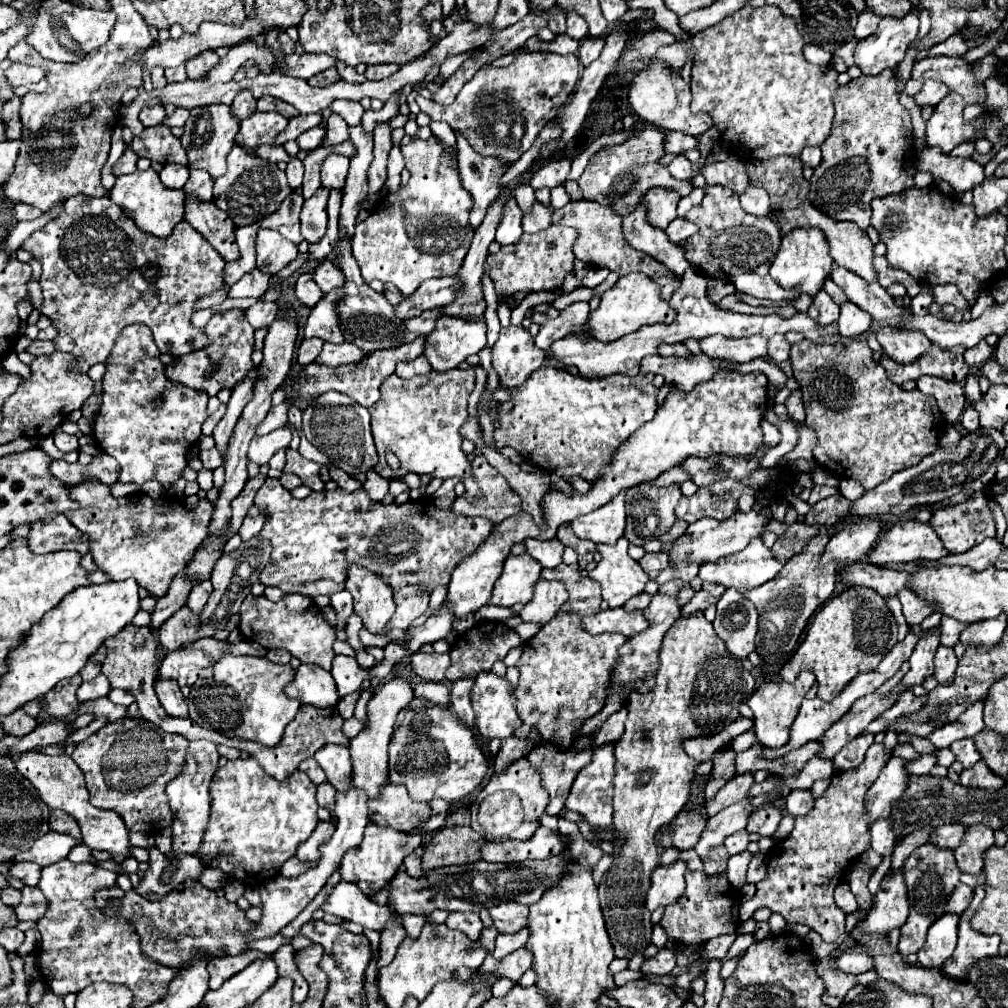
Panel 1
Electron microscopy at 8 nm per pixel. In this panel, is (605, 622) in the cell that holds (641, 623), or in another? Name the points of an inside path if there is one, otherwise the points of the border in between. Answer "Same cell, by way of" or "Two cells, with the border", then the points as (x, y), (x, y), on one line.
Same cell, by way of (623, 624)

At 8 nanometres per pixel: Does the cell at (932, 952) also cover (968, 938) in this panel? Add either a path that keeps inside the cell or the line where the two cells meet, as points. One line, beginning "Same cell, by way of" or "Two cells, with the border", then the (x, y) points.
Two cells, with the border (941, 969), (947, 958), (950, 958), (951, 954), (955, 951), (960, 915)

